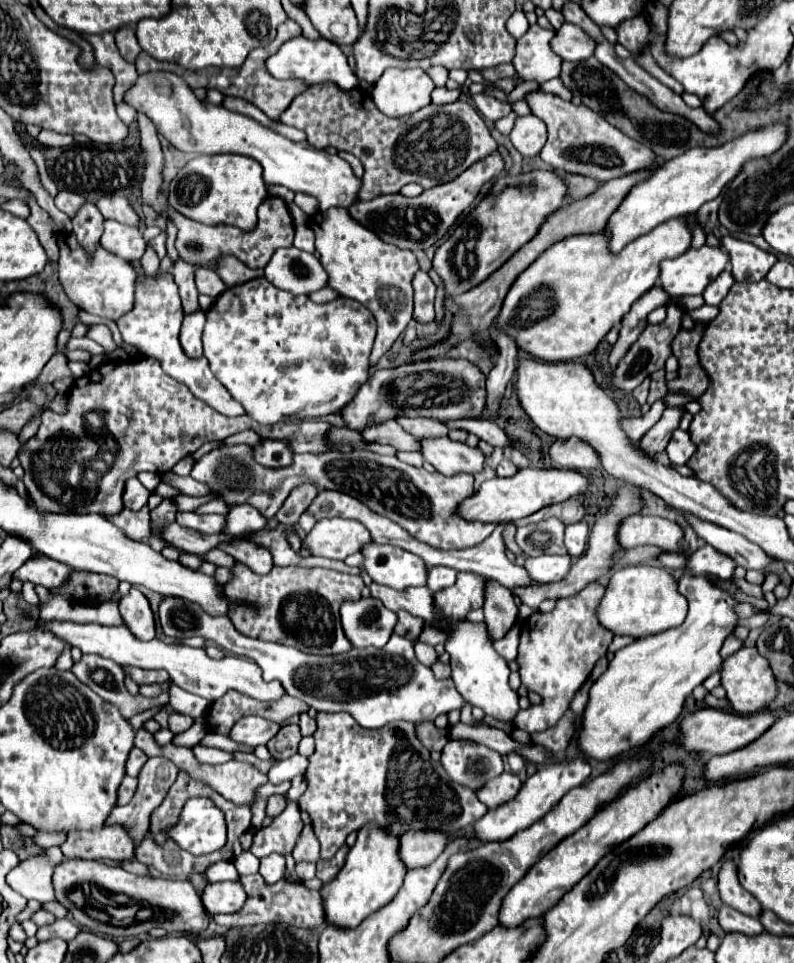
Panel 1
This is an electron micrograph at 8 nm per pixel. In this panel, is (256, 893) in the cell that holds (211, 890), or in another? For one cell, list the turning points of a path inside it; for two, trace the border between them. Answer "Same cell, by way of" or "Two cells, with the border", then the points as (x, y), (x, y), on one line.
Two cells, with the border (210, 918), (218, 914), (236, 913), (243, 908), (246, 901), (246, 893), (240, 880)

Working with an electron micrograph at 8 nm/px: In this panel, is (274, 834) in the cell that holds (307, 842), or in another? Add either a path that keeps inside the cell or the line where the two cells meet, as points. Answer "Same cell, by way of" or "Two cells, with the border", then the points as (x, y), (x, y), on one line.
Two cells, with the border (291, 852), (293, 852), (294, 846), (298, 841), (298, 836), (301, 834), (304, 828), (304, 822), (302, 821), (302, 818), (300, 816), (301, 810)

